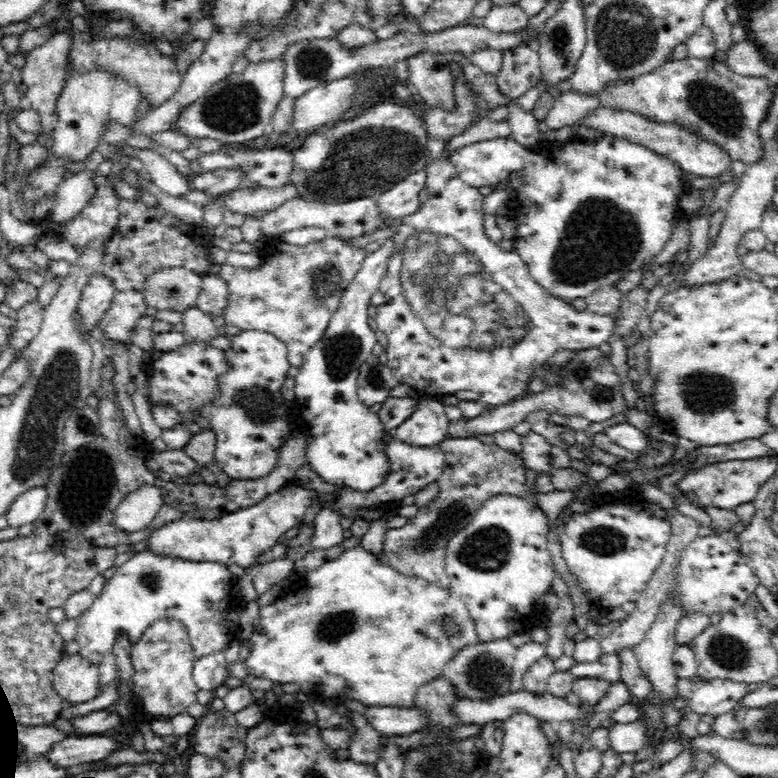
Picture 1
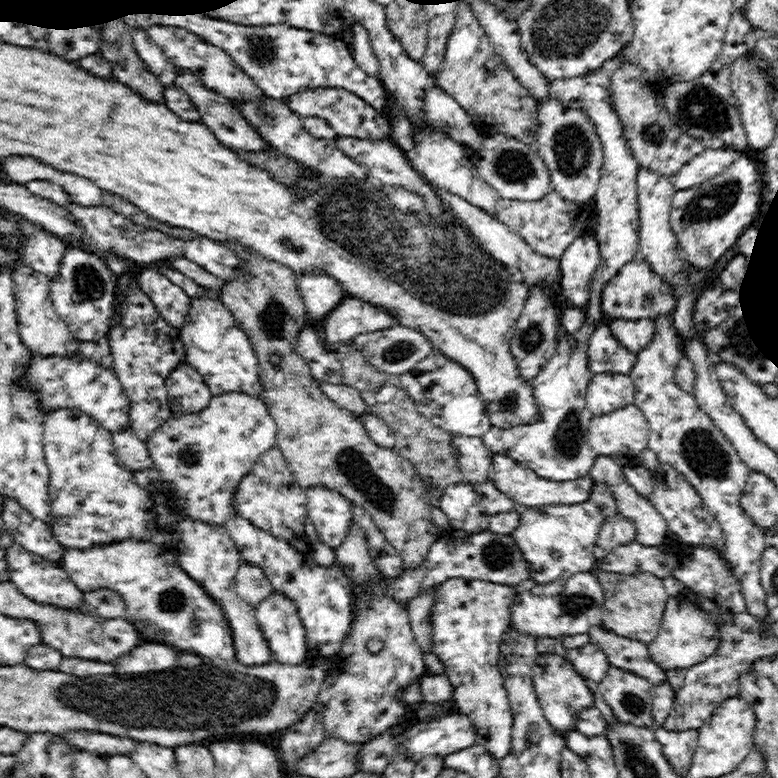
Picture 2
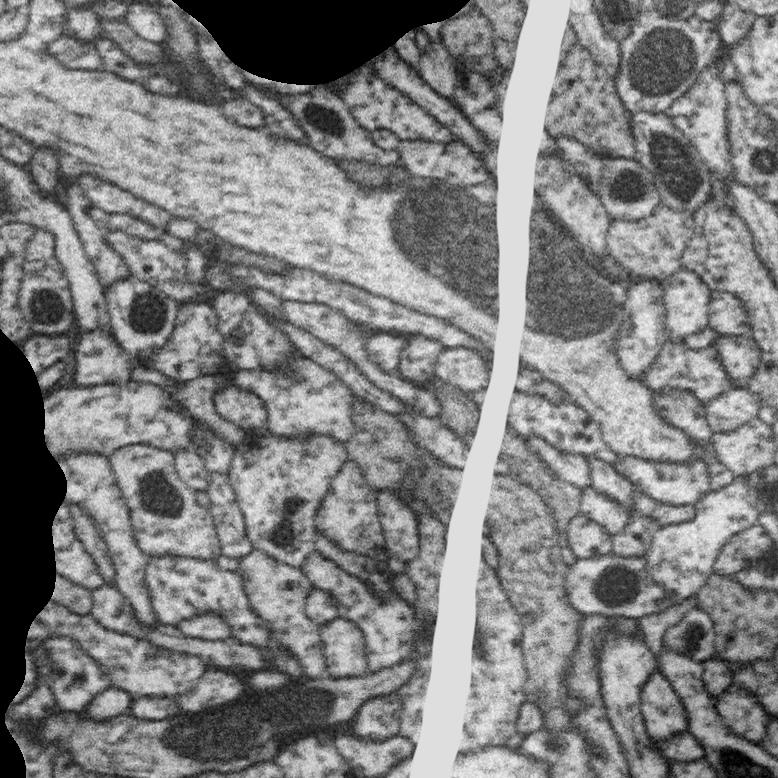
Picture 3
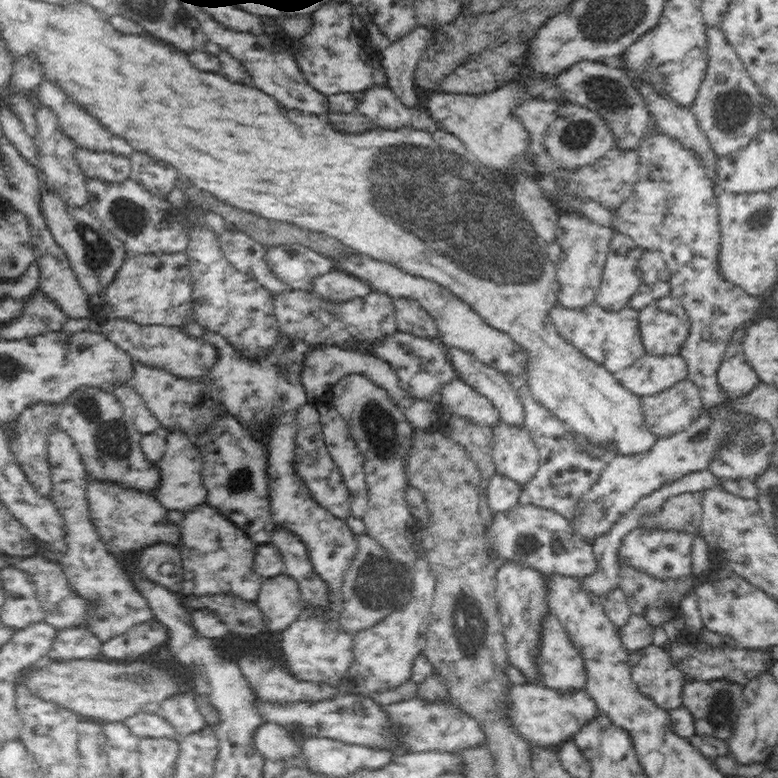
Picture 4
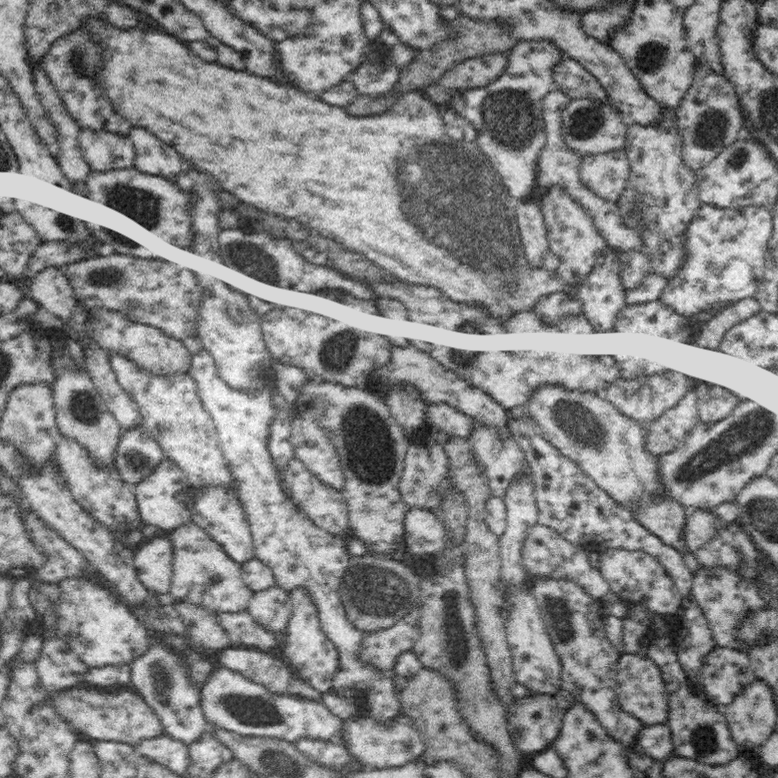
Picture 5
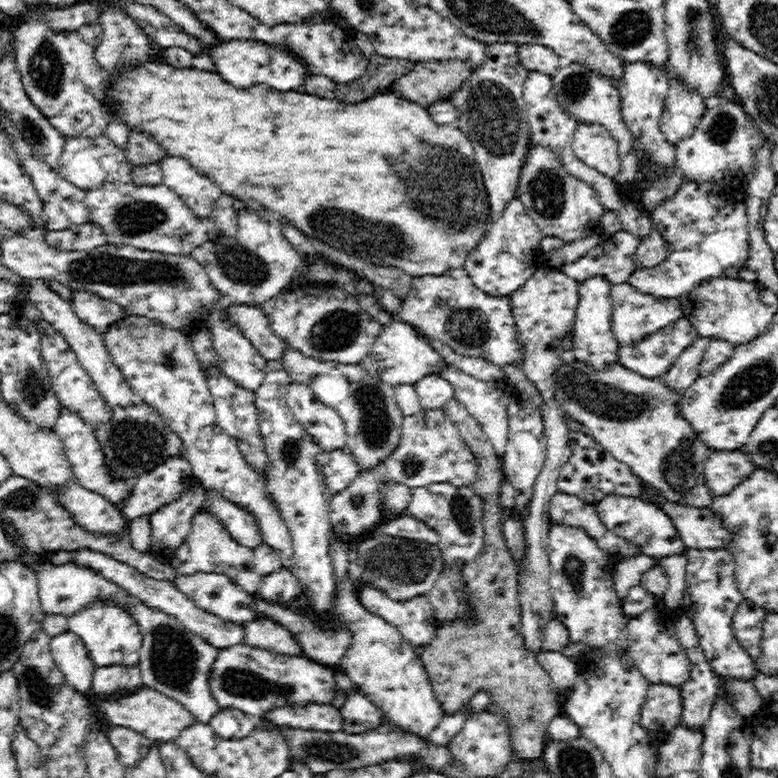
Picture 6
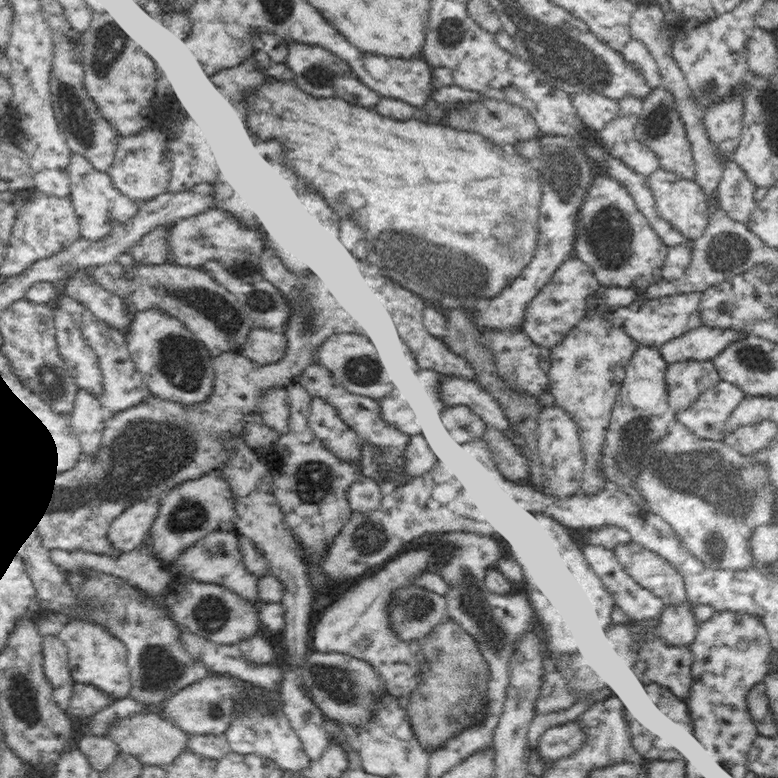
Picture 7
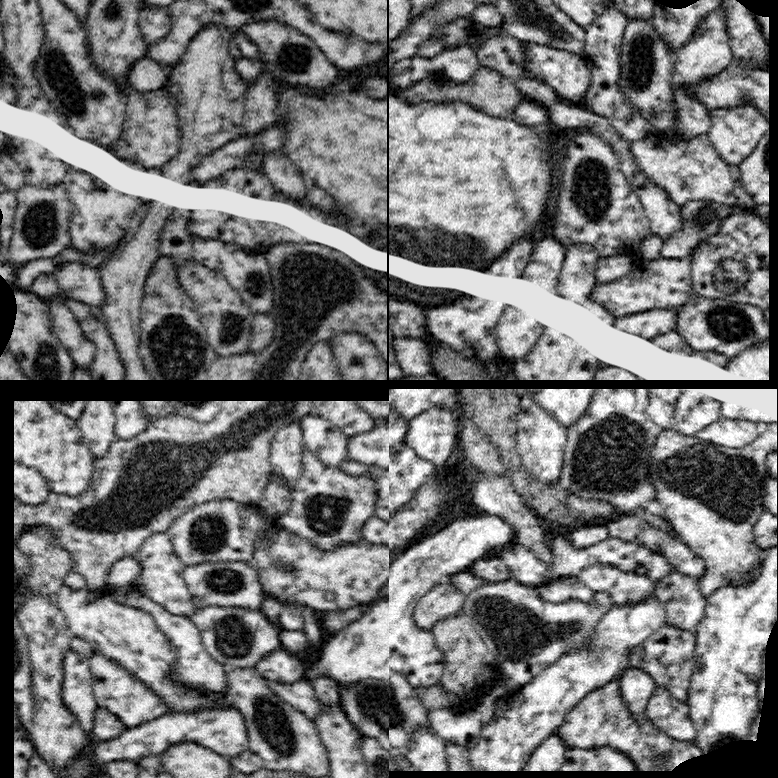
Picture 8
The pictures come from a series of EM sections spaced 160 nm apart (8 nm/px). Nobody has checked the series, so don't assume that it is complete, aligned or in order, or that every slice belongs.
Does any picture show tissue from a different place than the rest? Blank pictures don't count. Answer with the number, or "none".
1

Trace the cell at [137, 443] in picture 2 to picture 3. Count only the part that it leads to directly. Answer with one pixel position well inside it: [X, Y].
[190, 467]

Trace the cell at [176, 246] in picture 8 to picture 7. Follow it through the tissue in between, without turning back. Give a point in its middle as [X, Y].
[154, 249]

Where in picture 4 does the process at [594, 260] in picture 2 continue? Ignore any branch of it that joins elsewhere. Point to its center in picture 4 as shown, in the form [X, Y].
[622, 278]

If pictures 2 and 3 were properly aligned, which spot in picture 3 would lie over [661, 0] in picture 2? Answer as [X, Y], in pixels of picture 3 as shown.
[752, 33]

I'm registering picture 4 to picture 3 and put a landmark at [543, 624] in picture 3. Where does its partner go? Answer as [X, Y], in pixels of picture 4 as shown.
[458, 577]

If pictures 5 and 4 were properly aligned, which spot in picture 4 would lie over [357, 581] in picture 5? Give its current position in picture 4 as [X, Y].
[364, 570]

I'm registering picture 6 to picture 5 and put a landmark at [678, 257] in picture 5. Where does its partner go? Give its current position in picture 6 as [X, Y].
[670, 230]

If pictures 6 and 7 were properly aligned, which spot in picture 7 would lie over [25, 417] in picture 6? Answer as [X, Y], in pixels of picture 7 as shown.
[48, 419]

